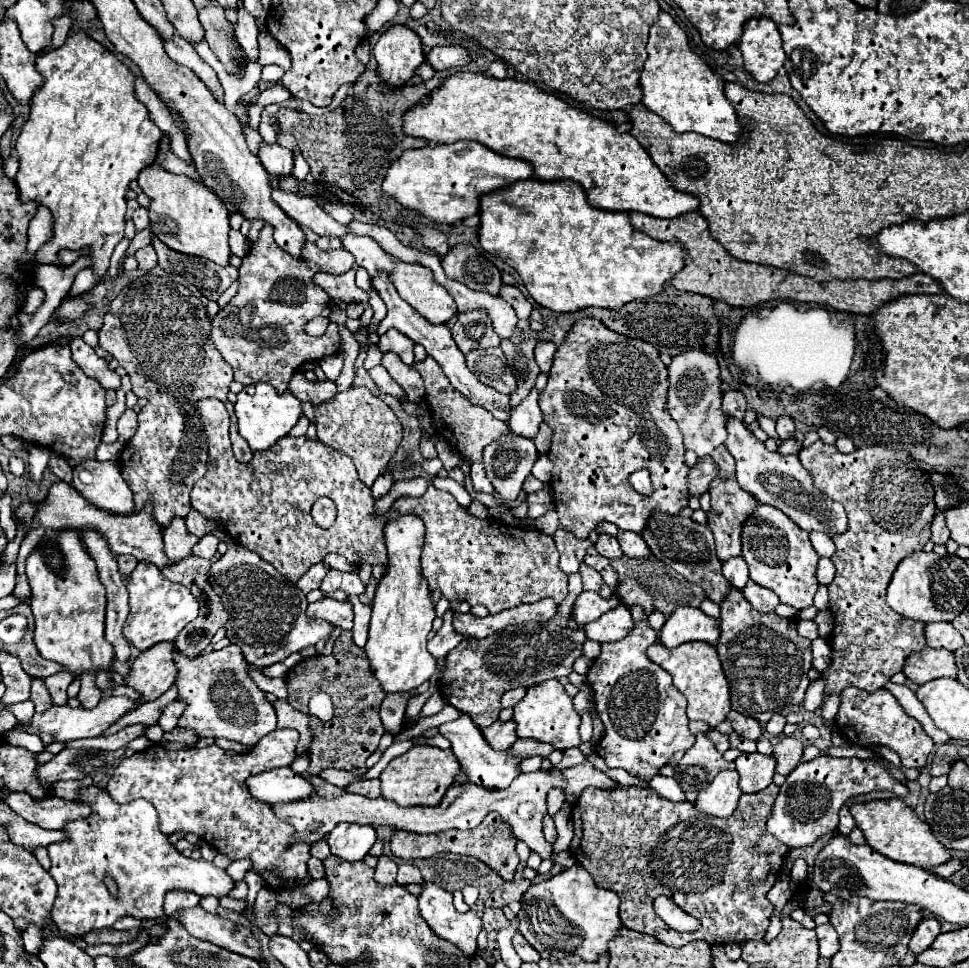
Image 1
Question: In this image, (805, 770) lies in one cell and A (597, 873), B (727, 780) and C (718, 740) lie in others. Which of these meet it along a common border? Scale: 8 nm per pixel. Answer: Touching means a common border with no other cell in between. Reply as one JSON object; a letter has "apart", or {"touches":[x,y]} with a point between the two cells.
{"A":{"touches":[767,820]},"B":"apart","C":"apart"}

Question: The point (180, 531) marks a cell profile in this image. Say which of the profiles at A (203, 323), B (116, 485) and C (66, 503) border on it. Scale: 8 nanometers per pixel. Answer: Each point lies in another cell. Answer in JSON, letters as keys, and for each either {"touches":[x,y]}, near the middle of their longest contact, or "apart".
{"A":{"touches":[172,520]},"B":"apart","C":{"touches":[163,547]}}

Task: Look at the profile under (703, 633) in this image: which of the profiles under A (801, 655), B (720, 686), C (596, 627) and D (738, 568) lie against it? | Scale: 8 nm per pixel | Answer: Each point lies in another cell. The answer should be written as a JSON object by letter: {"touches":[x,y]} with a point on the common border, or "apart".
{"A":{"touches":[719,632]},"B":{"touches":[685,642]},"C":"apart","D":"apart"}

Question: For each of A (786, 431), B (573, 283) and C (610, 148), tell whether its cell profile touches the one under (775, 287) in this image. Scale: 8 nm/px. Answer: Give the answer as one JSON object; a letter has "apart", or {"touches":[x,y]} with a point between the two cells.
{"A":"apart","B":{"touches":[661,241]},"C":{"touches":[660,217]}}

